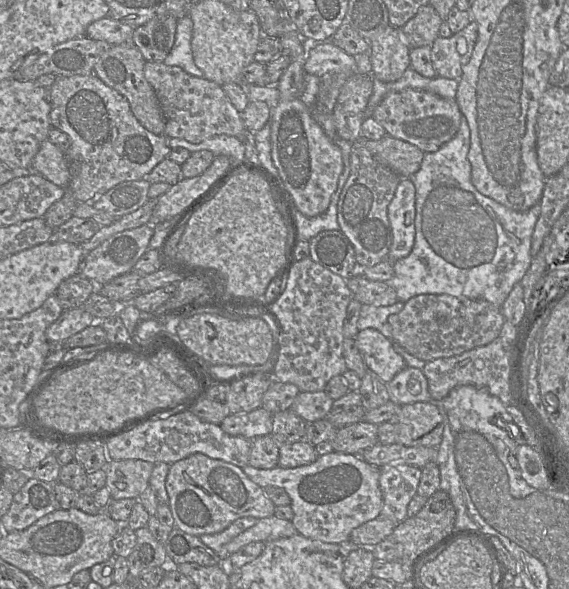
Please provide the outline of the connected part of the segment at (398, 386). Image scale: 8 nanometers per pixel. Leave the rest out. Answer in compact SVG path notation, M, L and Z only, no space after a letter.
M406 366L386 385L390 393L390 399L399 405L414 402L434 404L434 398L429 392L428 380L419 368Z

